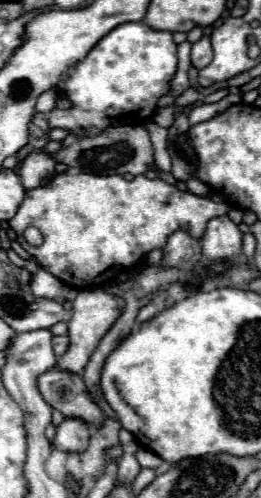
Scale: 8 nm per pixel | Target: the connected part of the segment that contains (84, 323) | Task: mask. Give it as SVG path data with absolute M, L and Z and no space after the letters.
M82 290L78 292L76 300L72 302L74 314L72 320L68 322L68 338L70 338L70 346L68 350L58 358L56 368L58 370L66 370L72 374L82 374L88 358L92 356L92 352L96 350L98 342L102 340L102 336L112 328L112 324L116 322L116 318L122 314L124 308L124 300L120 296L112 296L104 290Z

